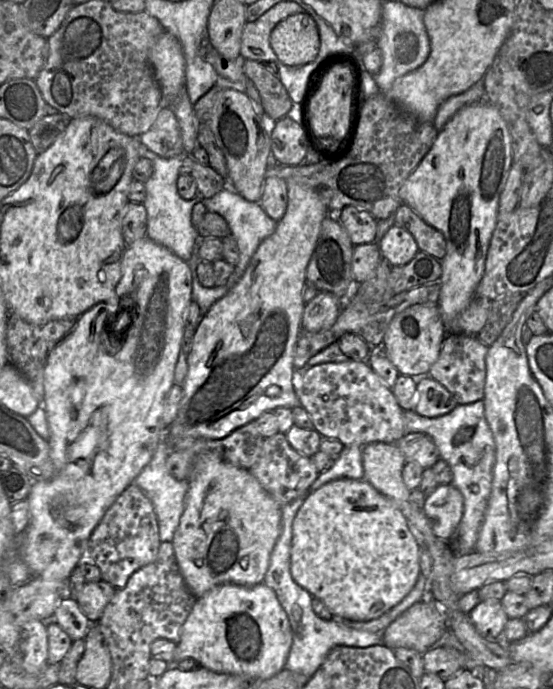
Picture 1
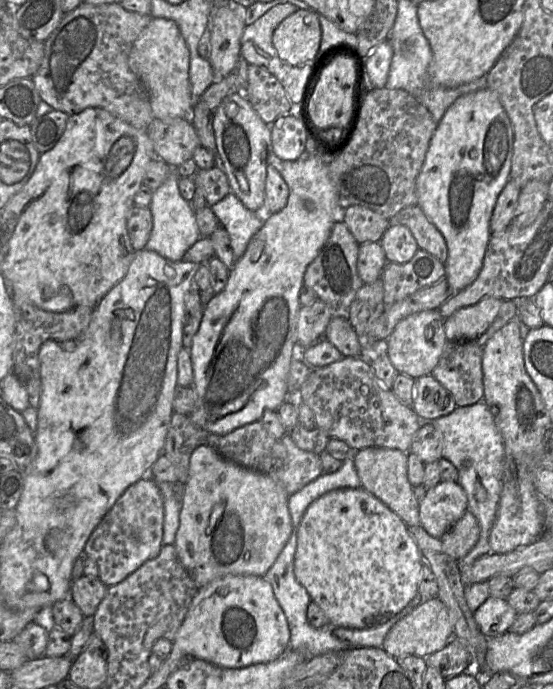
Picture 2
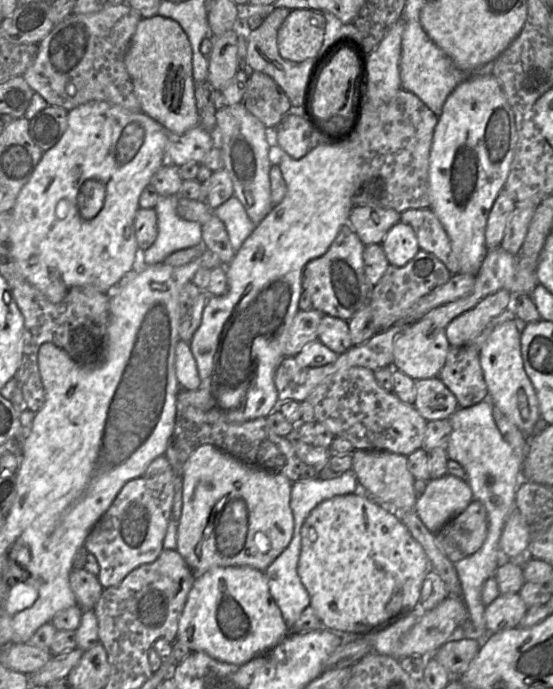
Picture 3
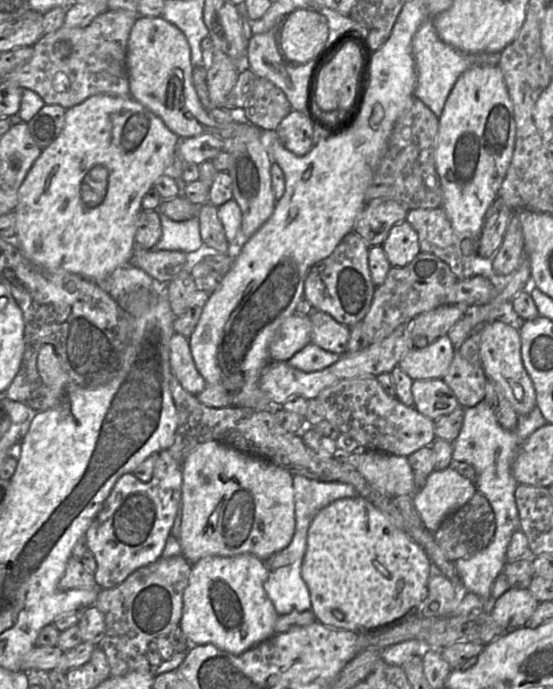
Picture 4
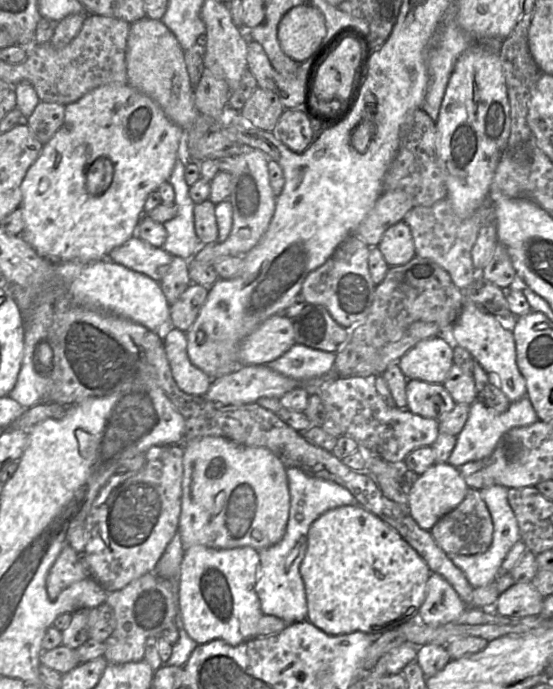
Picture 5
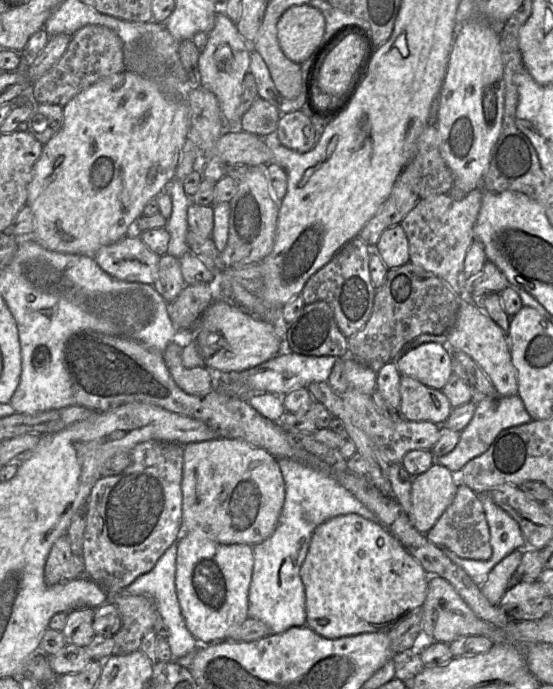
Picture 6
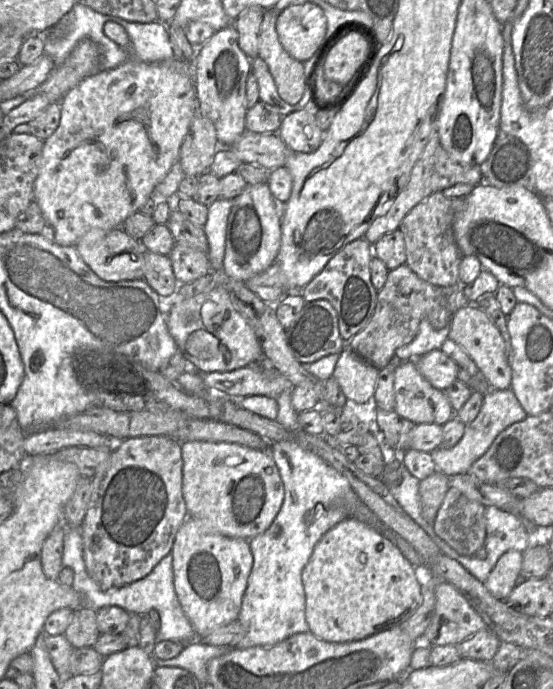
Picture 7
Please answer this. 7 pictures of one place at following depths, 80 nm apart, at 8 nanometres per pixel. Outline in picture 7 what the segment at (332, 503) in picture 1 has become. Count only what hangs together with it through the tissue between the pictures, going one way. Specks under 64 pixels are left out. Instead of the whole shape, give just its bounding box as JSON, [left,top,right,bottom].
[301,517,425,643]

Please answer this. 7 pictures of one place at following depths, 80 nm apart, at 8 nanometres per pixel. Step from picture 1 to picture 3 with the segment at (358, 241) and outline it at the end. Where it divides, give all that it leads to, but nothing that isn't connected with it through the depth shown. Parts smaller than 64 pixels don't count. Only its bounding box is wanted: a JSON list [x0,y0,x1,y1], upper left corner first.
[348,206,401,245]

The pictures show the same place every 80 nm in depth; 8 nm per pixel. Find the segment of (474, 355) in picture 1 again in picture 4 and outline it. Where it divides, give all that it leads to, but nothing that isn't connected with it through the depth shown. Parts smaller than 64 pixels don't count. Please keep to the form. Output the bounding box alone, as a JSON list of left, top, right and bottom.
[442,350,487,408]

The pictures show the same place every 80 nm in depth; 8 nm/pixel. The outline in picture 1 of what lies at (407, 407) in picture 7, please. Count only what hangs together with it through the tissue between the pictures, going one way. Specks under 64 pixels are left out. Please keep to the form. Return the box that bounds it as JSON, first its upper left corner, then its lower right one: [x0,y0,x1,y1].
[414,376,458,418]

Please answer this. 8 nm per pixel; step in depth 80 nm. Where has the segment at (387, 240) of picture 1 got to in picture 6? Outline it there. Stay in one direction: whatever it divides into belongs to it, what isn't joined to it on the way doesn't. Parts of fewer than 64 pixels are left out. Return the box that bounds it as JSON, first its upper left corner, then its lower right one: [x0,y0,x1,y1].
[372,224,410,270]

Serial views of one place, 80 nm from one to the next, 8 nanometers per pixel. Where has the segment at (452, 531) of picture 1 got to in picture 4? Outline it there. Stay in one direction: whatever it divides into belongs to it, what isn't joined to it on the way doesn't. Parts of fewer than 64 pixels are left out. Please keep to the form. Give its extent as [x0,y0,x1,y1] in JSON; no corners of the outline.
[412,467,476,533]

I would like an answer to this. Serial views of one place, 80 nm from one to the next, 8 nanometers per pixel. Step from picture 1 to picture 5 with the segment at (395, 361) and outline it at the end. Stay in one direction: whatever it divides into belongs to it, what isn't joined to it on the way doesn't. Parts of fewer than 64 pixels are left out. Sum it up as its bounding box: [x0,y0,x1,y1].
[397,334,454,384]

